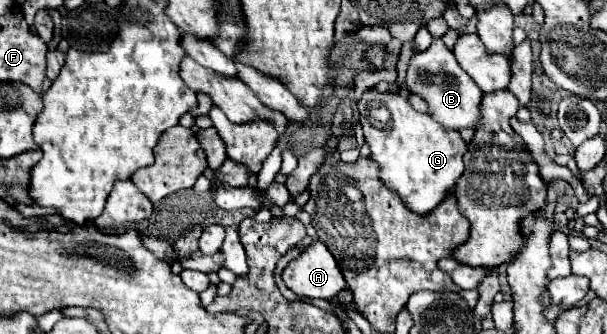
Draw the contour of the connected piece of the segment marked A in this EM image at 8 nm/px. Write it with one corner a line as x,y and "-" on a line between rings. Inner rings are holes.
313,242
281,272
287,288
305,298
335,298
345,290
345,278
323,242

